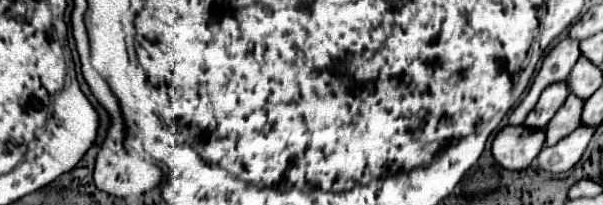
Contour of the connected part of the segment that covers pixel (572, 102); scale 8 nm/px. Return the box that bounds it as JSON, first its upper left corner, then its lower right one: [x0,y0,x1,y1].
[544,94,584,146]

